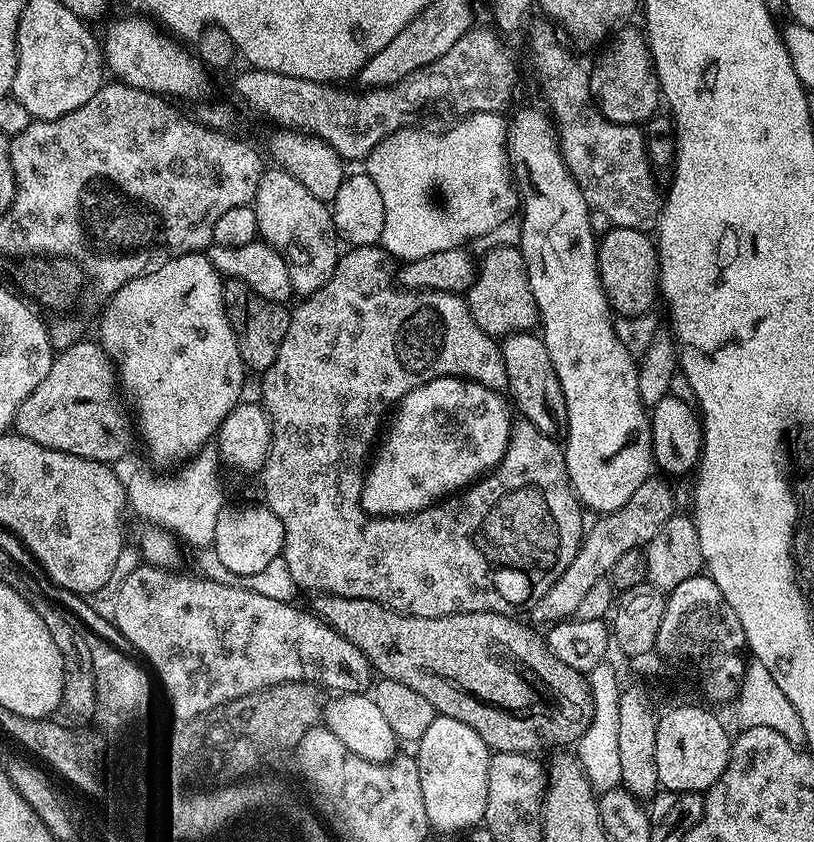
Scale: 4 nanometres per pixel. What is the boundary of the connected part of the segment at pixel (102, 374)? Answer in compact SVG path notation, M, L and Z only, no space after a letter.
M82 338L74 346L63 349L63 351L53 359L52 365L50 366L50 374L46 374L46 378L42 378L42 382L38 382L38 386L34 386L34 394L30 394L30 398L26 398L26 402L22 402L22 406L18 406L14 421L15 435L26 438L30 442L38 442L38 446L46 446L50 450L74 454L78 458L97 460L106 465L111 465L113 462L119 462L122 457L129 455L130 452L130 449L128 449L128 428L130 432L130 422L129 419L127 422L124 418L124 414L120 410L119 404L116 402L116 396L118 400L118 378L114 373L112 362L108 359L103 348L100 347L95 339L88 340L88 338Z

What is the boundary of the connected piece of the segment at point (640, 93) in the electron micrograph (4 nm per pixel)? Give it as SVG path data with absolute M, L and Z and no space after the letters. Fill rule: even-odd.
M624 27L615 29L614 35L607 41L608 49L601 54L600 61L591 65L591 99L610 122L640 126L657 115L656 107L662 104L660 83L656 77L656 67L652 65L652 51L648 48L647 35L639 27Z

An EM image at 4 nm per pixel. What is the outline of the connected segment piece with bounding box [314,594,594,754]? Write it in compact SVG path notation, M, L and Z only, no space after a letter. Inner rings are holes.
M323 594L315 597L316 605L314 611L321 620L334 630L338 630L338 634L345 636L350 642L354 642L354 646L358 646L358 650L362 650L362 654L366 654L366 658L372 663L373 669L383 679L393 680L394 682L402 682L402 686L410 686L410 690L418 690L418 694L422 694L422 698L428 699L430 706L434 706L437 714L449 716L450 718L458 718L458 722L466 722L466 726L470 726L470 730L474 730L474 734L478 734L478 738L482 738L482 742L486 742L486 746L492 752L526 752L529 754L540 754L543 748L560 748L563 744L568 746L575 745L582 734L586 734L586 730L592 721L594 714L594 702L592 701L592 687L589 686L585 673L574 670L574 666L566 666L566 662L562 662L562 658L558 658L548 649L547 639L543 635L540 636L532 628L527 628L524 624L519 624L518 621L512 620L511 615L502 612L467 612L466 614L454 614L453 616L443 616L442 618L422 618L421 616L406 616L402 612L396 612L393 608L388 608L384 604L380 604L376 600L367 600L366 598L346 598L345 596L326 596ZM448 674L456 676L456 678L446 678ZM496 688L498 694L504 690L512 690L512 694L508 696L516 696L516 698L526 698L520 696L520 692L526 692L524 688L528 688L528 728L514 728L512 724L506 726L504 722L490 722L488 720L480 720L480 698L482 700L492 700L494 694L486 692Z

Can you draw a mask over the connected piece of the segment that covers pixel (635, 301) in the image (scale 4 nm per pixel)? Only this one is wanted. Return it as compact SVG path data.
M613 227L599 237L596 265L600 281L608 299L608 306L616 316L640 316L653 311L660 290L660 253L655 239L639 228Z

